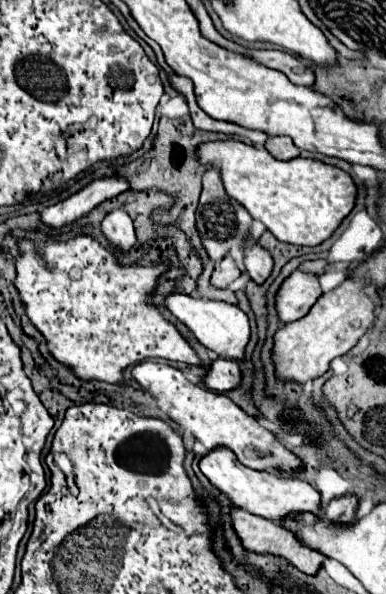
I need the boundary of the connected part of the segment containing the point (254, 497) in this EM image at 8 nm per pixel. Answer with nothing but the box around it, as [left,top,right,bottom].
[200,446,320,522]

